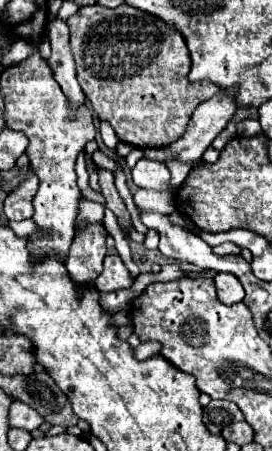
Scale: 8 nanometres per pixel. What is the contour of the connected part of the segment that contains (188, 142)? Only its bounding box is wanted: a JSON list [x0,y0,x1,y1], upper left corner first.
[144,93,236,163]

